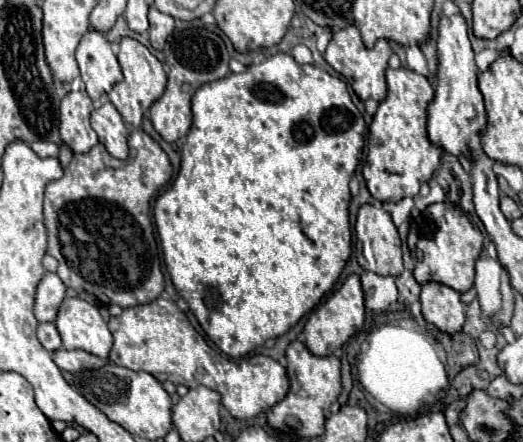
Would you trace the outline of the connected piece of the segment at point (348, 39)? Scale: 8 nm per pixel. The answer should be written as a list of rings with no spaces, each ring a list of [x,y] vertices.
[[[347,26],[347,28],[341,28],[337,32],[333,32],[333,38],[325,50],[325,60],[345,78],[349,80],[351,88],[355,90],[355,94],[361,98],[361,100],[377,100],[381,102],[387,94],[387,82],[385,82],[385,70],[387,70],[387,62],[389,62],[389,56],[391,56],[391,46],[387,40],[377,40],[375,46],[371,50],[367,50],[361,42],[361,34],[355,26]]]

